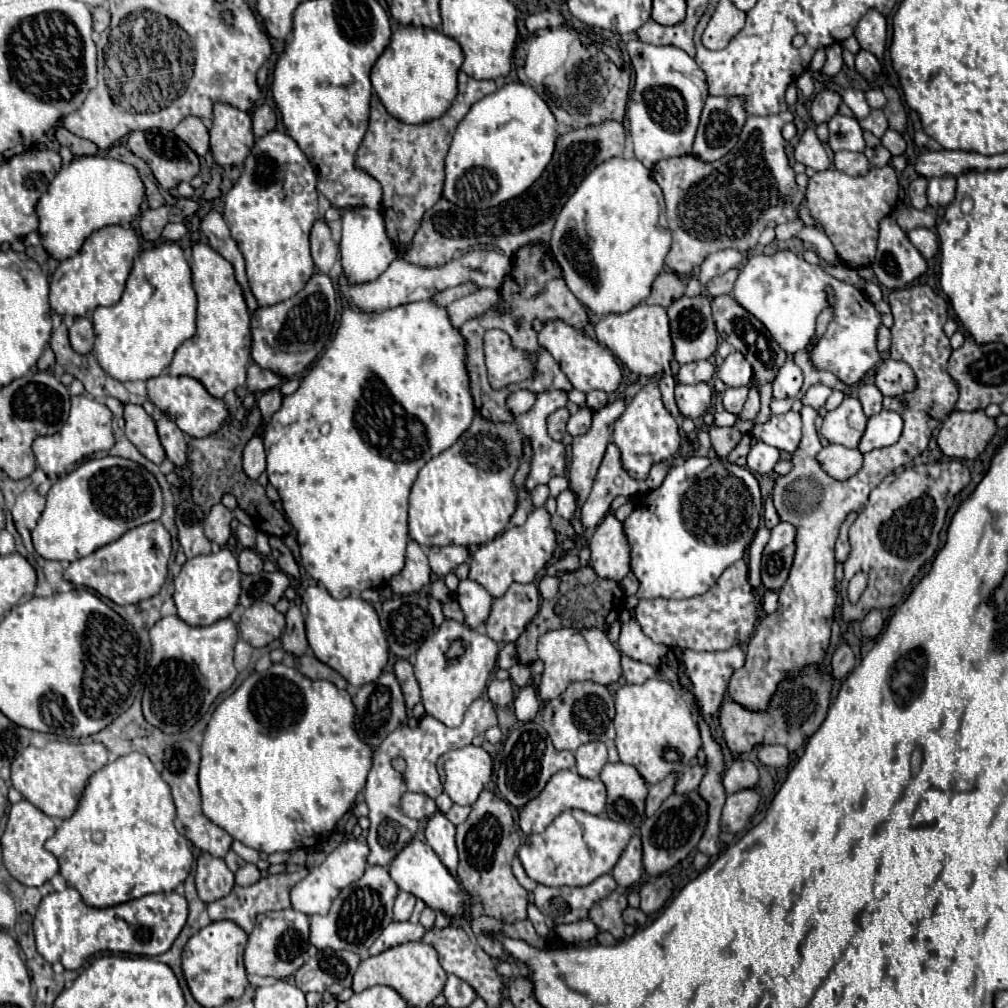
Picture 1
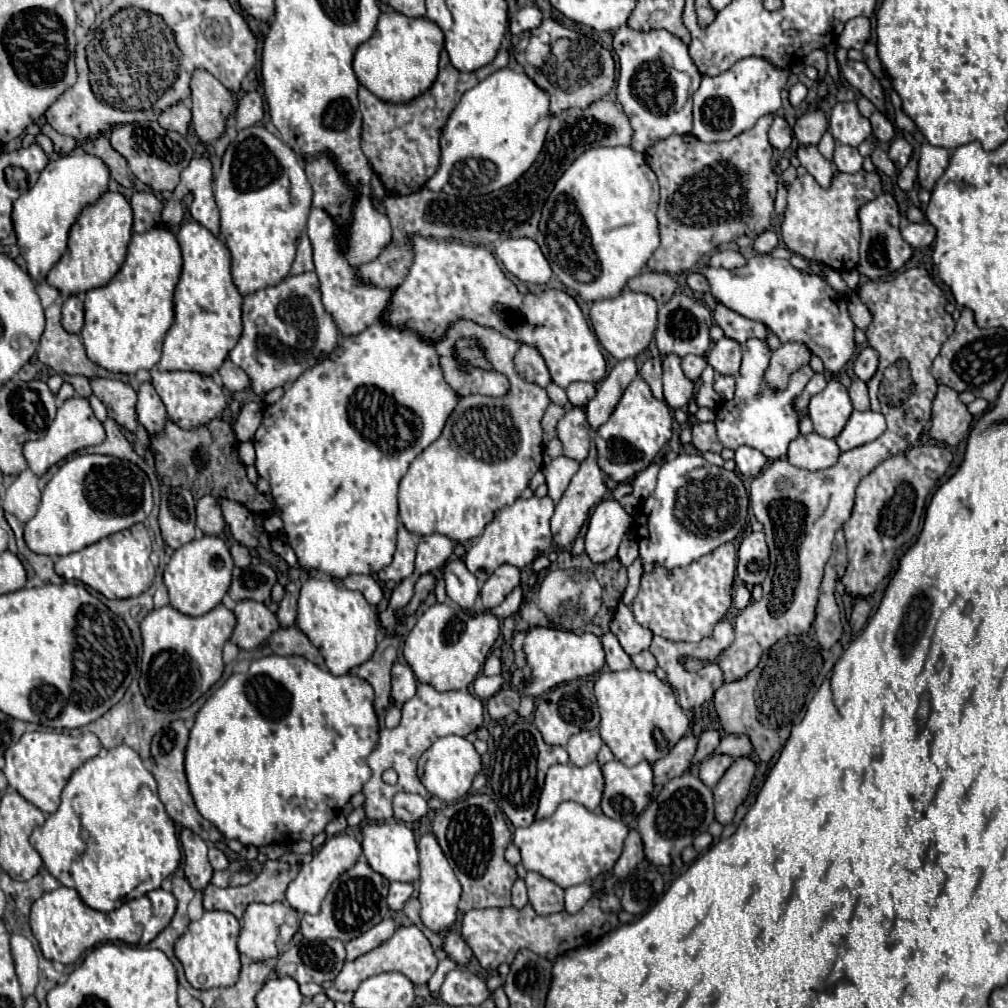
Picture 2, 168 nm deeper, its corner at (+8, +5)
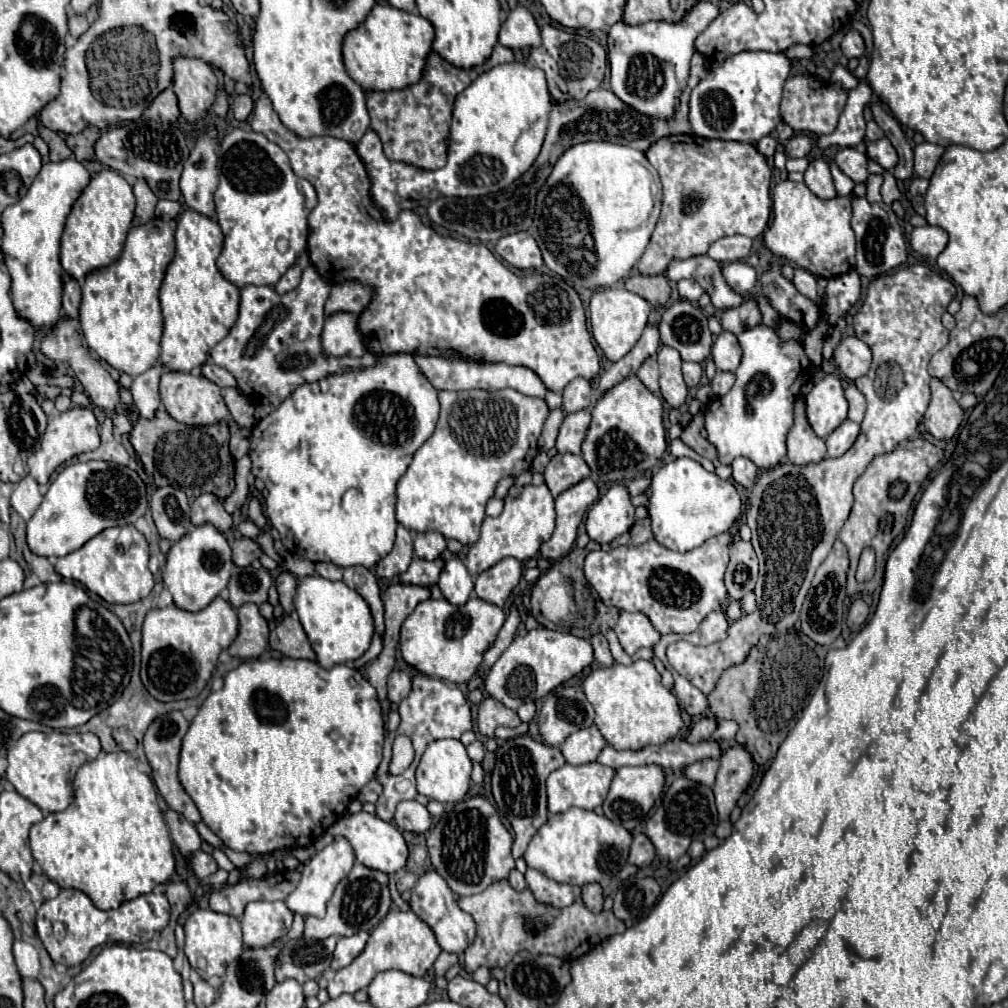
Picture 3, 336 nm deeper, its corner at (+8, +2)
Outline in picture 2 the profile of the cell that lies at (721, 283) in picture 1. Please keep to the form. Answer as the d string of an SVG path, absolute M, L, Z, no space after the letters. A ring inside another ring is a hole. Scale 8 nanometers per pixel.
M691 272L691 274L687 276L687 286L689 286L693 292L703 292L703 294L709 292L709 284L707 284L707 280L705 280L699 272Z

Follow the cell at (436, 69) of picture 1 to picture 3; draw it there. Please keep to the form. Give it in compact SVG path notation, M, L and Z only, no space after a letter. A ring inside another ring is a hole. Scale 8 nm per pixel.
M375 5L365 23L345 35L343 63L349 77L363 89L407 89L407 85L415 85L415 81L419 81L419 73L423 73L423 61L427 61L427 53L431 53L433 39L433 25L421 15L405 13L391 5Z

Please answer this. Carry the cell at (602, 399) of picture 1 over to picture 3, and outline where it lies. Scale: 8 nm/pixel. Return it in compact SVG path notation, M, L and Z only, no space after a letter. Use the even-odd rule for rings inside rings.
M585 379L571 381L563 391L563 411L573 413L591 407L593 403L593 387Z

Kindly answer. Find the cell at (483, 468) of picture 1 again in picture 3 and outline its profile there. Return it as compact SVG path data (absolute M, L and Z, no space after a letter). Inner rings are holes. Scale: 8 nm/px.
M515 389L489 391L441 391L441 415L435 433L413 455L407 473L397 483L397 522L415 533L437 531L445 539L457 539L473 545L485 519L485 505L493 497L497 483L505 477L519 477L531 469L533 457L539 453L537 439L549 413L545 399L527 397Z

